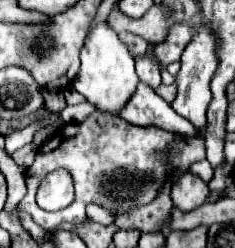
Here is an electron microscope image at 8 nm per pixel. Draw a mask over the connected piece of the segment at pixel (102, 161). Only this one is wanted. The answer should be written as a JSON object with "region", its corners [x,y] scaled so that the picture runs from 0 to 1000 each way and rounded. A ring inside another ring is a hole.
{"region":[[[409,444],[340,500],[289,500],[255,524],[264,565],[238,597],[238,540],[170,589],[145,661],[111,685],[111,742],[119,782],[77,823],[77,847],[119,855],[153,903],[170,903],[187,927],[221,935],[264,895],[357,895],[366,887],[366,831],[383,815],[426,823],[443,839],[477,847],[545,847],[570,831],[630,823],[664,798],[681,750],[706,726],[698,694],[698,645],[732,645],[757,685],[800,685],[800,669],[834,645],[868,637],[868,565],[766,565],[766,540],[732,540],[706,524],[681,524],[664,508],[562,508],[536,484],[477,468],[460,452]],[[238,677],[272,677],[298,694],[315,726],[323,798],[298,823],[298,839],[247,847],[247,855],[196,855],[170,847],[145,815],[153,766],[170,726]]]}

